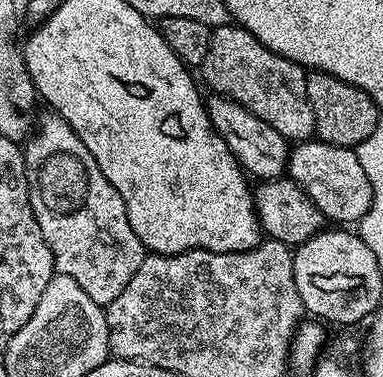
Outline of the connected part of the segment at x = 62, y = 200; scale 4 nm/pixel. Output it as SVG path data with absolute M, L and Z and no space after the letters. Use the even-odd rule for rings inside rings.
M45 114L37 116L36 130L24 143L32 213L52 249L55 272L72 277L92 301L105 305L120 297L148 252L128 221L120 193L100 173L88 145L76 137L68 121Z

